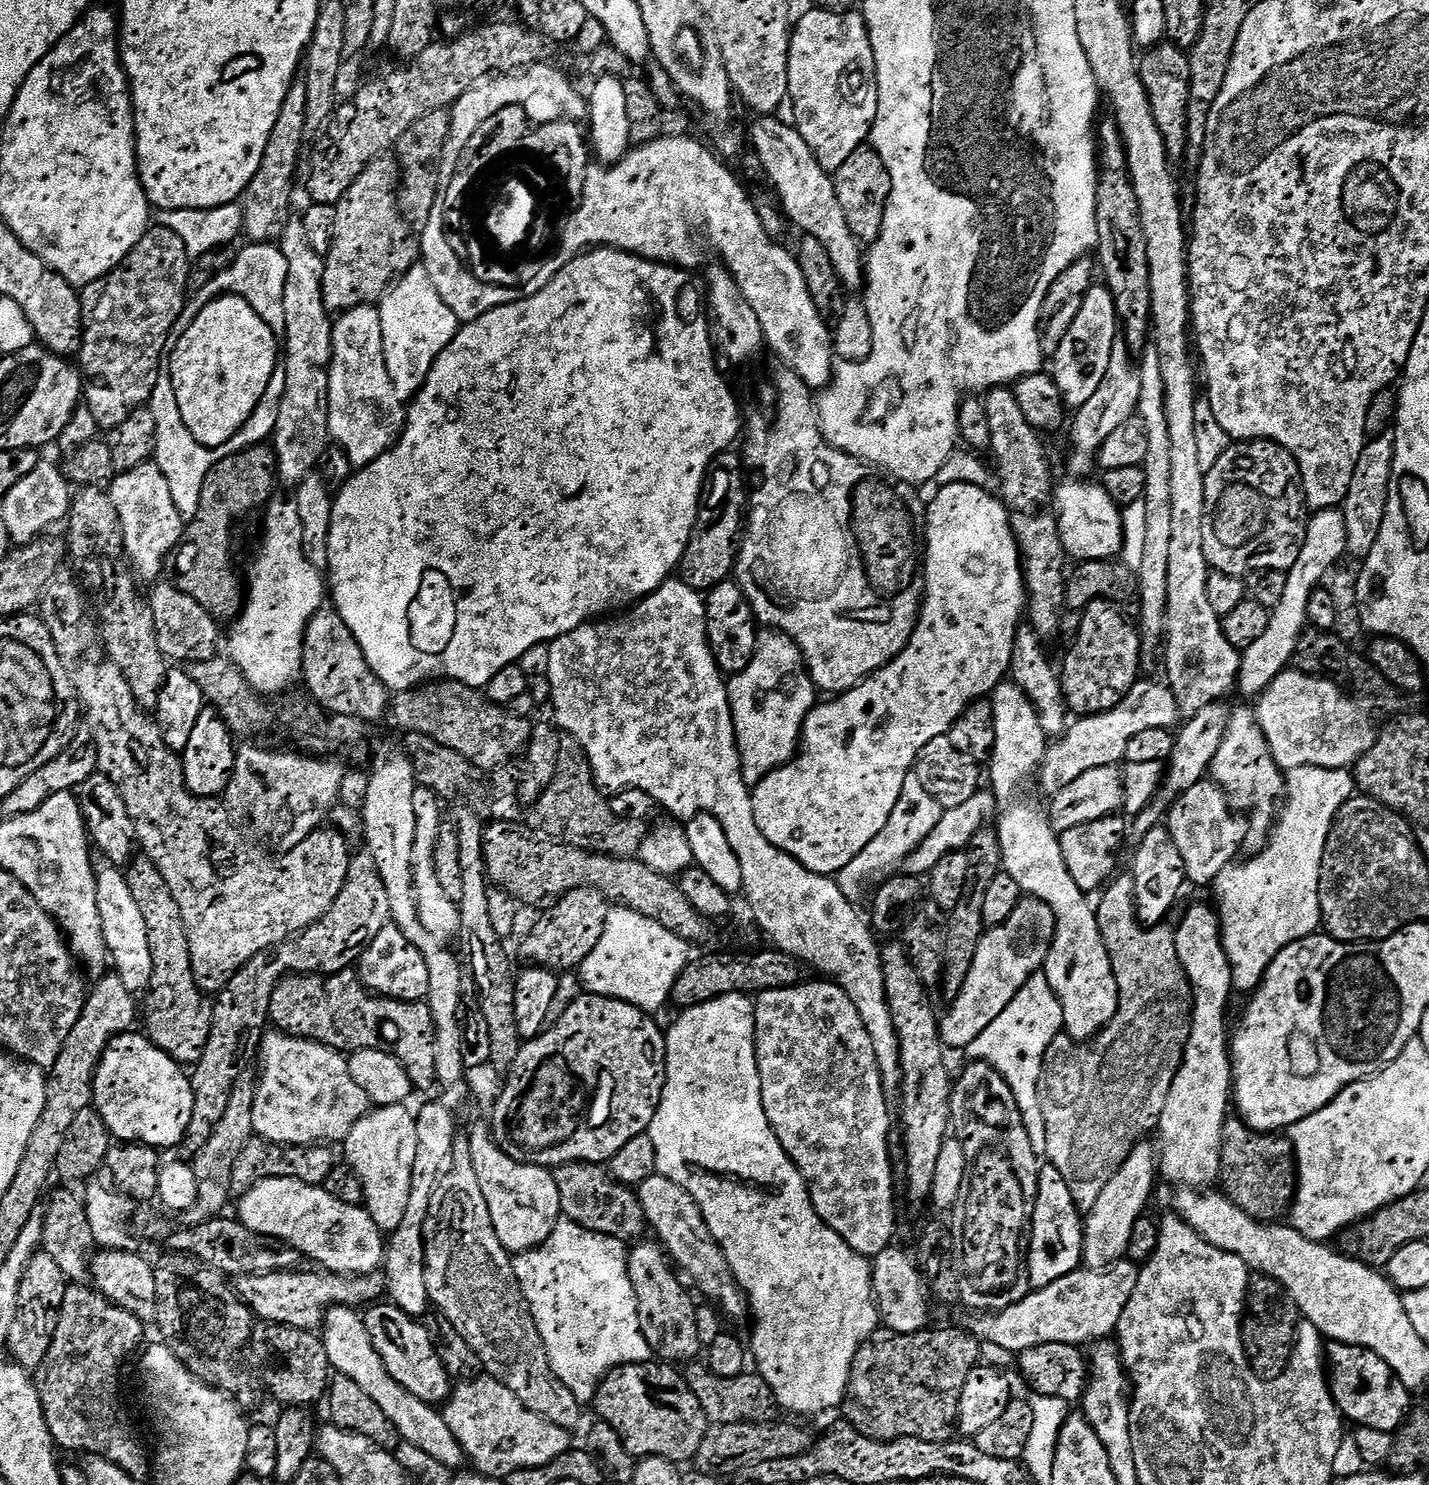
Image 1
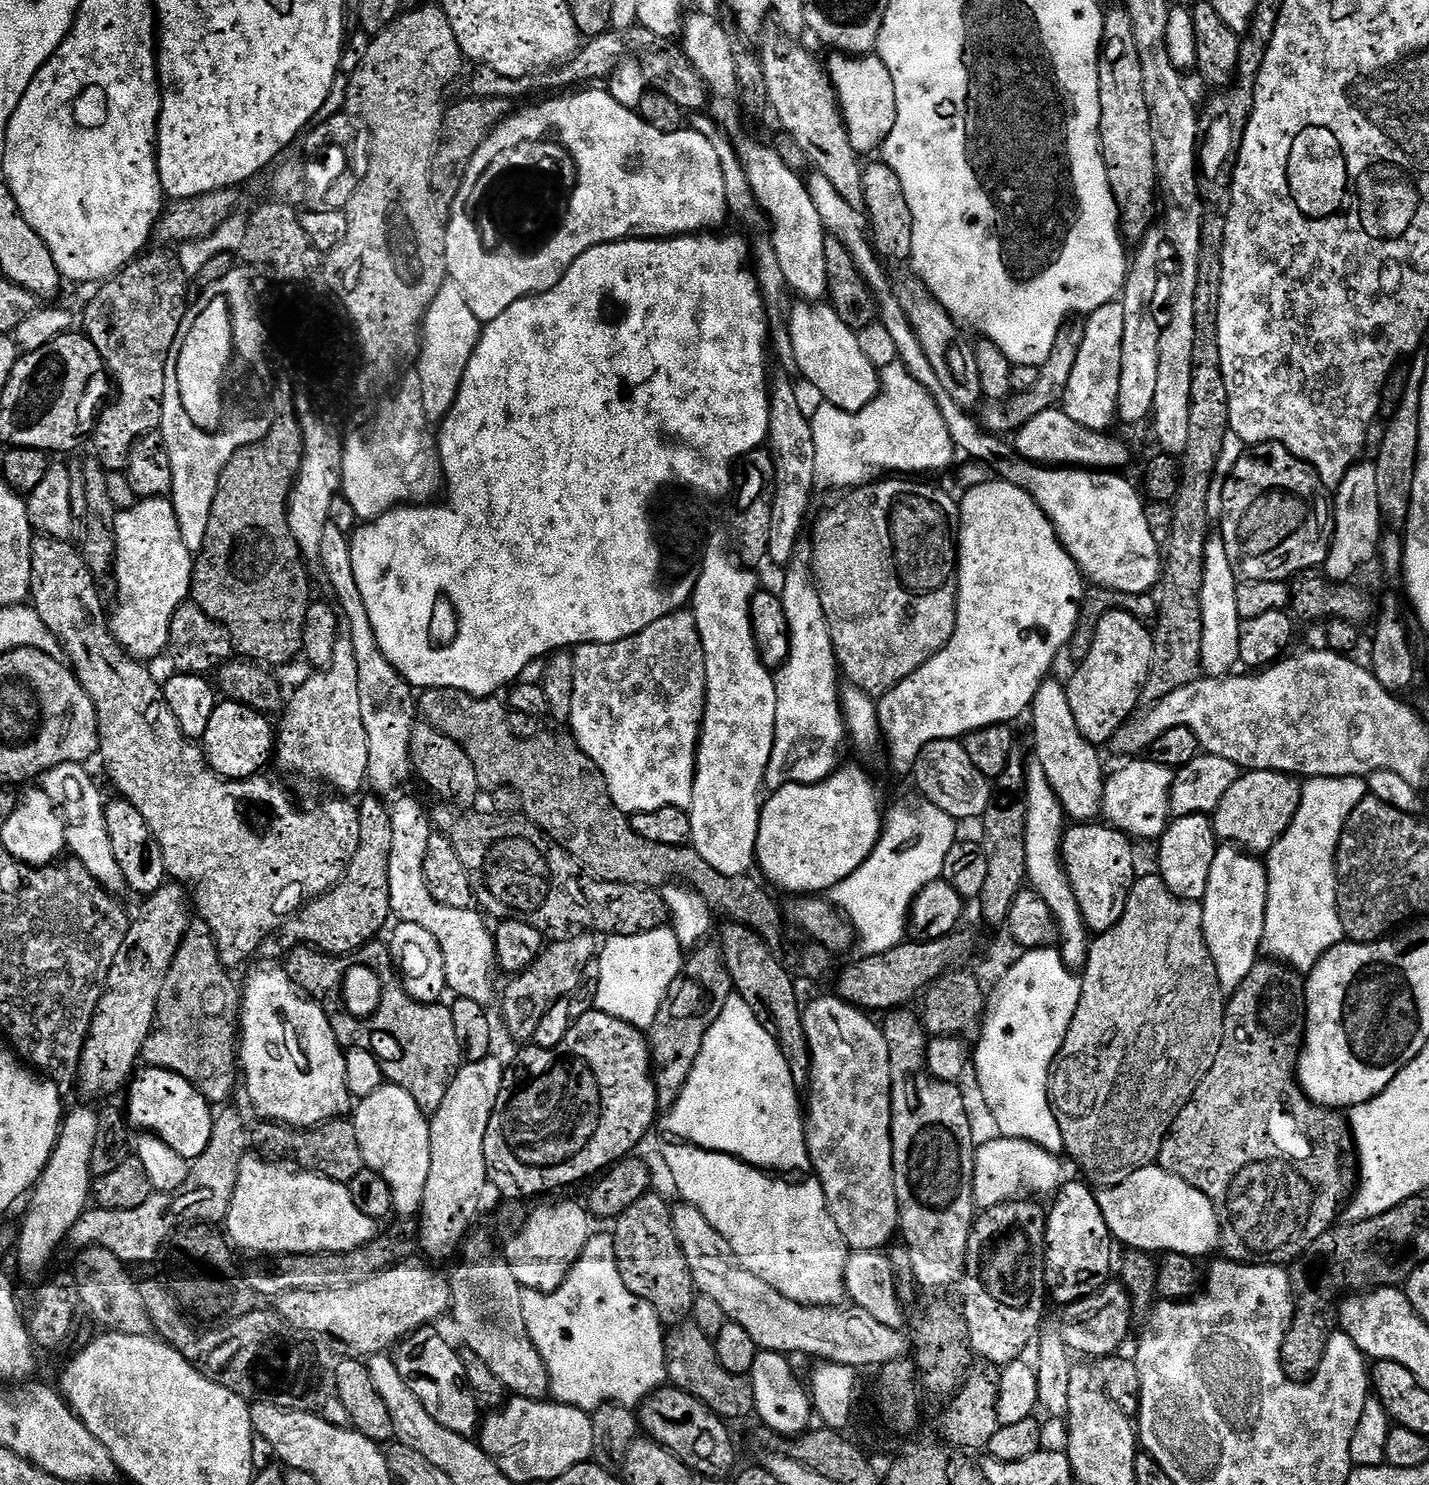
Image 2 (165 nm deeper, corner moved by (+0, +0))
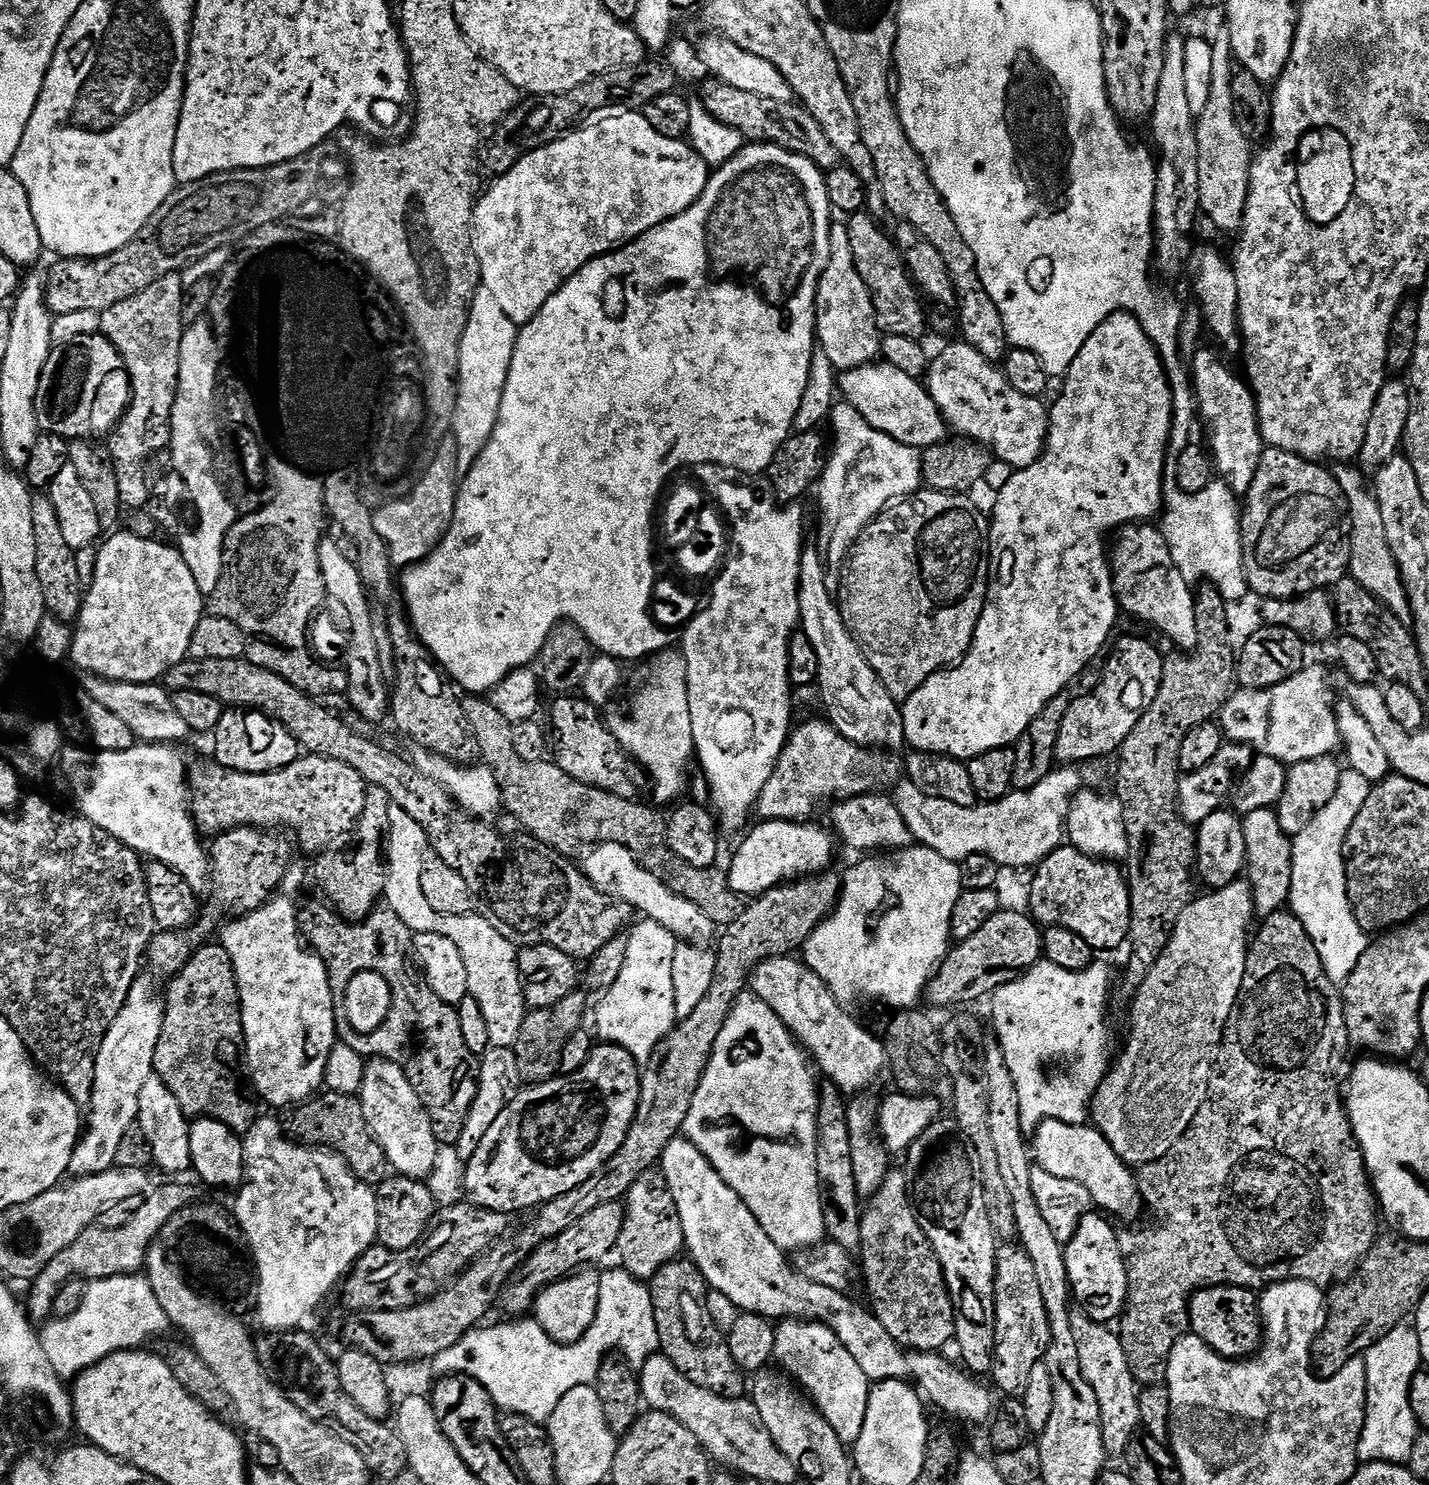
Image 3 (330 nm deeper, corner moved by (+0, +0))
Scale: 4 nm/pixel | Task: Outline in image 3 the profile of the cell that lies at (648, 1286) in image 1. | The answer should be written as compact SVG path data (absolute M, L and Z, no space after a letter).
M659 1171L642 1174L628 1191L624 1204L624 1221L619 1246L622 1250L623 1268L631 1276L645 1282L651 1281L662 1266L677 1259L685 1251L682 1222L678 1218L678 1206L674 1206L674 1194Z

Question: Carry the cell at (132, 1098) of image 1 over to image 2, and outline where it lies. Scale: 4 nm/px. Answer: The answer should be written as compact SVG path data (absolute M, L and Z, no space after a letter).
M145 1067L143 1071L131 1081L127 1089L127 1119L132 1119L145 1133L160 1136L172 1150L182 1154L186 1161L197 1160L199 1156L206 1154L212 1133L213 1105L208 1103L207 1098L195 1086L186 1082L186 1078L170 1070Z

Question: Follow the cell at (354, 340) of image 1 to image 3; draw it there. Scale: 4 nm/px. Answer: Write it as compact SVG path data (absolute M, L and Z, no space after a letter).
M450 436L443 437L436 451L435 459L407 496L381 503L372 513L374 530L378 530L378 534L382 534L388 543L393 565L411 566L425 560L448 531L452 515L456 513L456 494L460 482L457 440Z

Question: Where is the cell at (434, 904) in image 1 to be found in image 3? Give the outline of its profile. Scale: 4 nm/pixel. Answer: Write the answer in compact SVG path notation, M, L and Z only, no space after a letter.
M394 806L390 810L390 830L386 841L388 877L383 899L412 934L442 934L442 938L450 938L450 942L458 946L462 962L466 962L468 994L476 999L478 1006L482 1006L492 1047L515 1049L518 1030L522 1030L526 1015L524 986L516 961L517 945L502 938L502 934L498 934L498 930L494 930L494 926L490 926L488 919L482 915L447 916L438 914L438 910L430 906L426 894L422 894L422 862L429 852L428 839L422 826L418 826L418 822L414 822L406 810Z

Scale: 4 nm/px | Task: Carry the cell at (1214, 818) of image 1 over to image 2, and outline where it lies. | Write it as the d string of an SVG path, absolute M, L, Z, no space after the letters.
M1245 771L1238 782L1234 782L1230 790L1226 790L1226 798L1222 798L1216 811L1211 813L1212 828L1221 841L1231 842L1252 854L1267 854L1278 842L1278 838L1282 838L1290 822L1294 822L1294 814L1298 814L1300 805L1301 787L1301 781L1295 775L1286 772Z

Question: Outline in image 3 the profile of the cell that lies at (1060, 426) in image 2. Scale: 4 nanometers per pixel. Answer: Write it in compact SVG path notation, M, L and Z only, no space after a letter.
M957 342L937 356L935 353L928 365L926 387L953 433L983 444L995 459L1006 462L1014 470L1040 459L1048 441L1050 419L1044 400L1014 390L1003 371L993 361L982 358L974 346Z

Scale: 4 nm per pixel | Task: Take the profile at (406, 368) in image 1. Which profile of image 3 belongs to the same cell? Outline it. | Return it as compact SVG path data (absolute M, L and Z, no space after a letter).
M481 286L476 297L472 299L472 309L462 334L458 354L460 379L456 386L456 405L450 436L457 440L458 466L461 473L472 468L498 422L498 410L502 406L502 394L510 370L510 358L514 354L517 331L518 325L506 318L506 314L502 314L498 301L490 295L490 290Z

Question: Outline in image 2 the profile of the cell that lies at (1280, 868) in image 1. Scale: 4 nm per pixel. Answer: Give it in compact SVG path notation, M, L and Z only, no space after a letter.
M1313 776L1303 781L1298 814L1266 854L1268 901L1263 951L1301 974L1311 972L1335 944L1345 939L1338 914L1336 847L1350 814L1369 795L1359 776Z

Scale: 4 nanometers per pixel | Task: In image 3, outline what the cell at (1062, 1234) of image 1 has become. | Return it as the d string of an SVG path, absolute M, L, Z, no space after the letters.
M1099 1211L1088 1212L1081 1218L1076 1233L1064 1249L1073 1297L1085 1304L1081 1305L1092 1320L1101 1322L1115 1321L1128 1302L1128 1271L1120 1249L1120 1238L1117 1229L1112 1229L1107 1222Z

